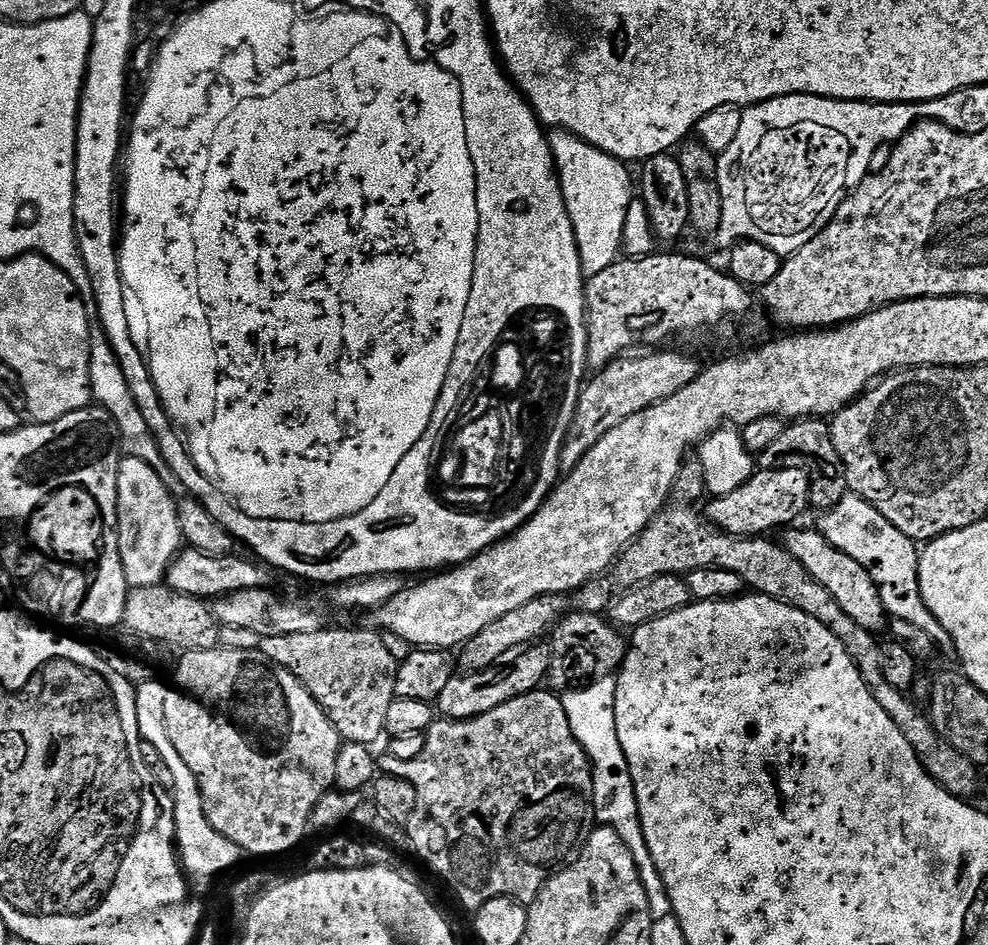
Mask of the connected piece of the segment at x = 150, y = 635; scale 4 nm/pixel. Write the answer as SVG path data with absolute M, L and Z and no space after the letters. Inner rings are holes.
M164 584L132 588L129 591L123 627L133 636L140 636L144 640L154 640L161 646L170 644L184 652L221 647L222 625L216 619L215 611L197 596L175 592L173 588Z

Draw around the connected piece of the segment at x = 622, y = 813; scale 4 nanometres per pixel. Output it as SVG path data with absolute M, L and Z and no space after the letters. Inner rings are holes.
M610 675L605 680L596 680L585 684L583 688L565 691L562 696L566 718L570 718L570 730L574 730L574 738L586 750L588 759L592 761L592 777L594 778L594 806L596 819L601 825L615 830L626 842L626 846L634 854L640 877L648 888L648 901L653 921L672 915L672 903L664 884L660 881L660 871L652 860L644 831L640 825L640 807L636 801L634 781L630 774L630 766L626 762L626 754L622 750L622 742L618 740L614 706L616 705L616 678Z

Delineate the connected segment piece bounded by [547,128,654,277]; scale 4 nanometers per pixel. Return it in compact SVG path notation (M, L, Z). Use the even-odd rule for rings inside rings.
M553 128L547 133L548 145L552 147L552 157L556 163L556 173L560 176L560 189L566 202L566 208L570 214L570 220L574 226L574 238L578 242L578 254L580 265L585 277L594 274L602 274L606 266L616 263L621 255L620 247L623 246L629 257L646 256L653 251L652 240L654 233L651 224L648 223L648 210L643 203L632 204L632 188L634 192L634 176L628 173L629 165L625 161L614 158L608 152L603 152L587 141L568 132L564 128ZM628 216L632 219L632 233L624 240L624 227L628 224Z

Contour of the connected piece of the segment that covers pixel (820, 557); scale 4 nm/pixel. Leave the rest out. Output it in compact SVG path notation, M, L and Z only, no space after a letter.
M789 527L783 533L785 536L782 537L782 543L790 555L798 558L798 562L802 562L806 570L810 570L814 579L822 582L822 586L826 586L826 590L834 594L834 602L838 602L838 606L842 606L842 610L846 610L846 614L850 614L850 618L858 622L858 626L877 634L883 633L883 628L885 631L889 627L890 615L879 596L878 586L867 572L866 567L856 562L849 554L836 549L815 527L800 527Z

